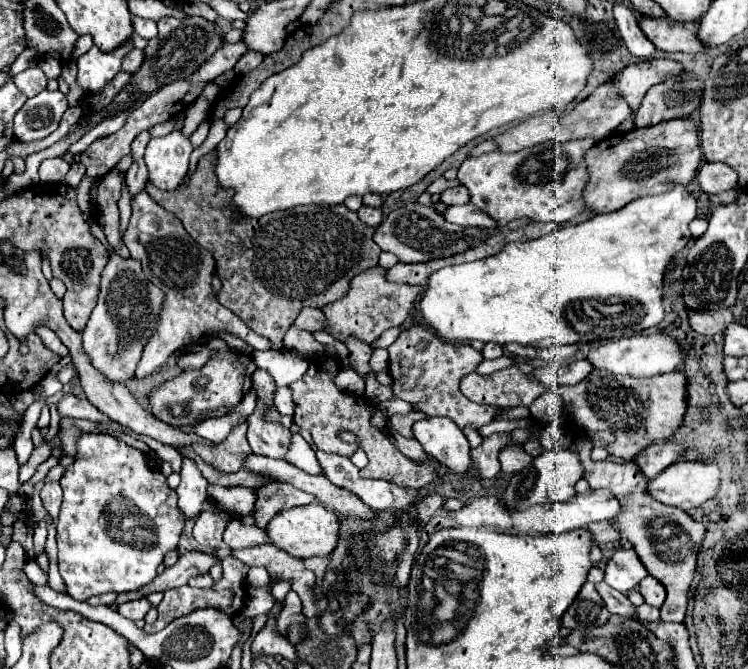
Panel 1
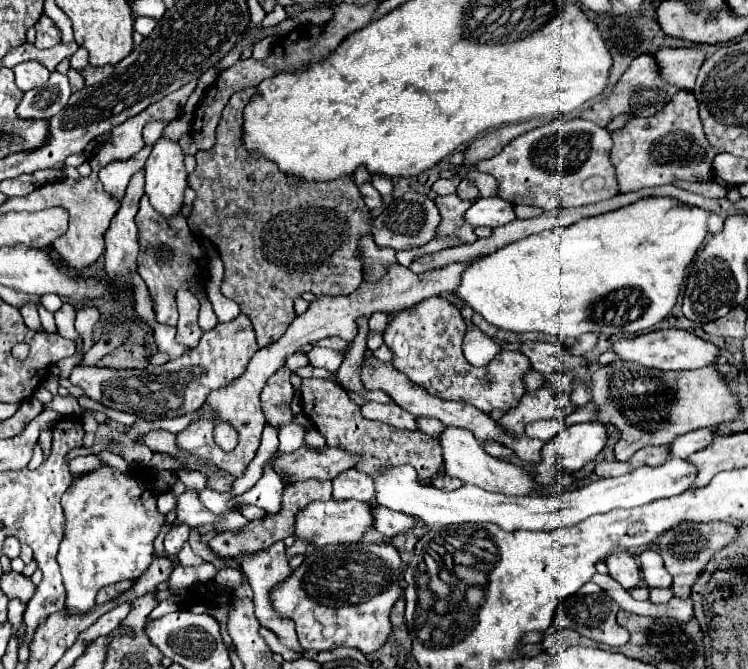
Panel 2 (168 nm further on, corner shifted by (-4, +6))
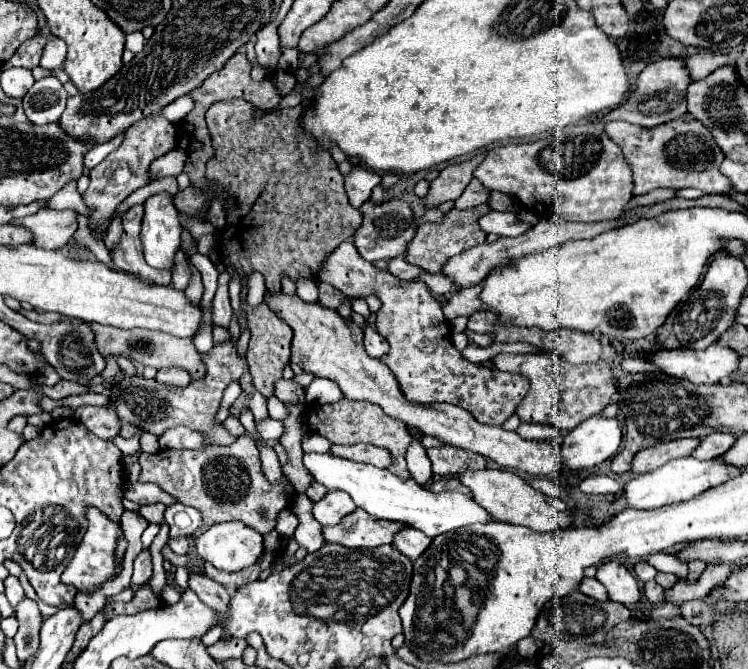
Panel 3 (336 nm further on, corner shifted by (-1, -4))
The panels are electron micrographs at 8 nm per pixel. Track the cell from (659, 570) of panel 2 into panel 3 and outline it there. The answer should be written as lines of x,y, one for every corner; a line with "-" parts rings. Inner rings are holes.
637,562
633,570
635,570
635,574
637,574
637,578
639,578
641,582
653,580
653,578
655,578
655,574
657,574
657,570
655,570
653,566
649,566
647,562

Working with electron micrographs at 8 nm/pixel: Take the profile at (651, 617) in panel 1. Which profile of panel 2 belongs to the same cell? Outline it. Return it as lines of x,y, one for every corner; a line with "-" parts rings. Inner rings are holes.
652,588
650,590
650,600
654,602
654,604
666,604
668,600
672,598
672,590
670,588

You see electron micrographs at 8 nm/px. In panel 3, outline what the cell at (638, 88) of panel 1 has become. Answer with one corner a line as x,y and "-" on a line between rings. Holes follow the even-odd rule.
699,52
699,54
687,58
687,70
689,70
693,80
701,80
701,78
709,76
713,70
717,70
723,64
729,64
729,56
727,54

